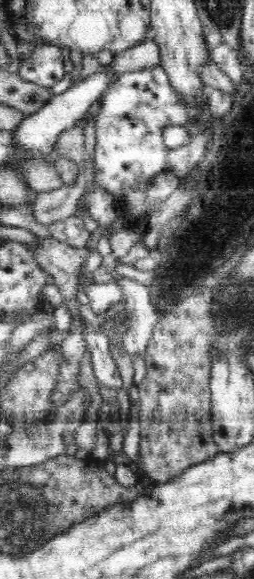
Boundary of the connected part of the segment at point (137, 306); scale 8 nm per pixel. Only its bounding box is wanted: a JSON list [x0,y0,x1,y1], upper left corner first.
[111,270,160,359]

